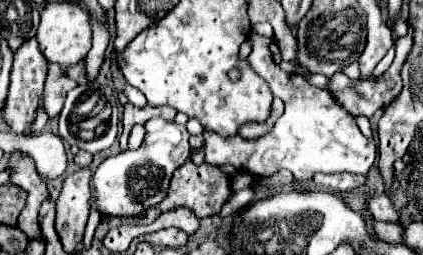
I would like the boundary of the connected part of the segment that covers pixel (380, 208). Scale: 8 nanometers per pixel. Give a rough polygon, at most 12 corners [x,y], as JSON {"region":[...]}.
{"region":[[373,196],[369,210],[375,220],[399,222],[389,196]]}

